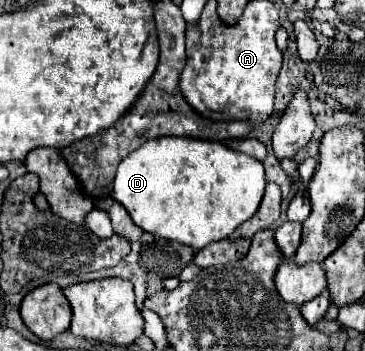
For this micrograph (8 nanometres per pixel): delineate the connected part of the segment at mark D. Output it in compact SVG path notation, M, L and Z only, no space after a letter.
M157 137L143 143L119 163L113 185L113 199L117 199L127 209L133 223L143 231L169 241L177 241L181 245L189 245L199 251L213 241L227 239L237 225L255 215L265 191L265 183L265 169L261 161L233 151L217 141L201 141L191 137Z

